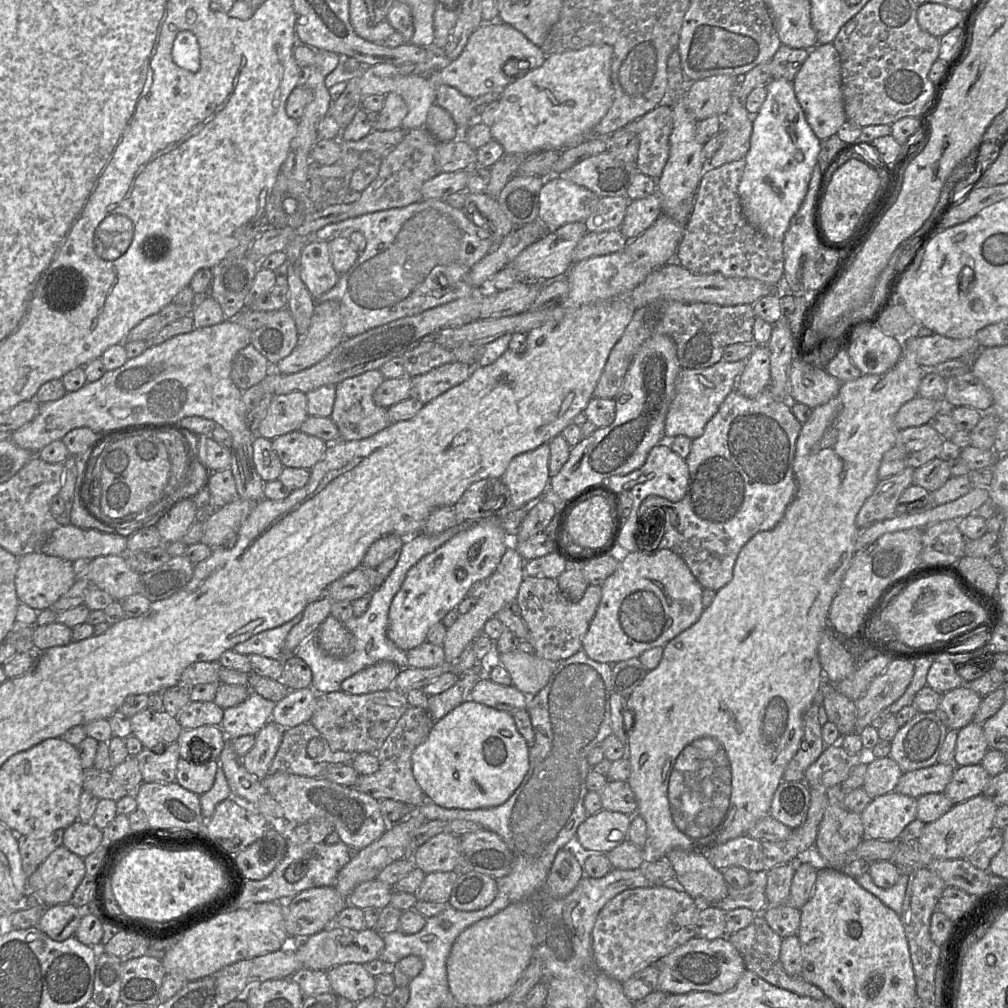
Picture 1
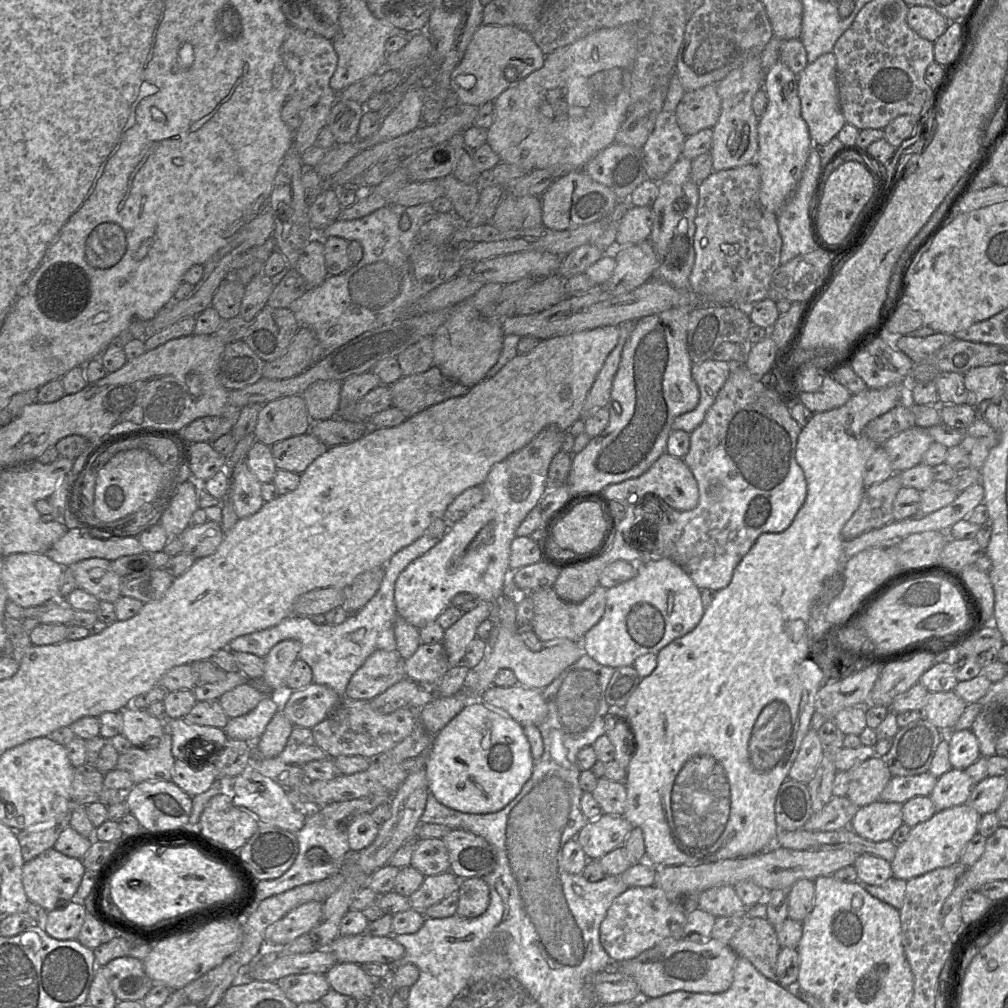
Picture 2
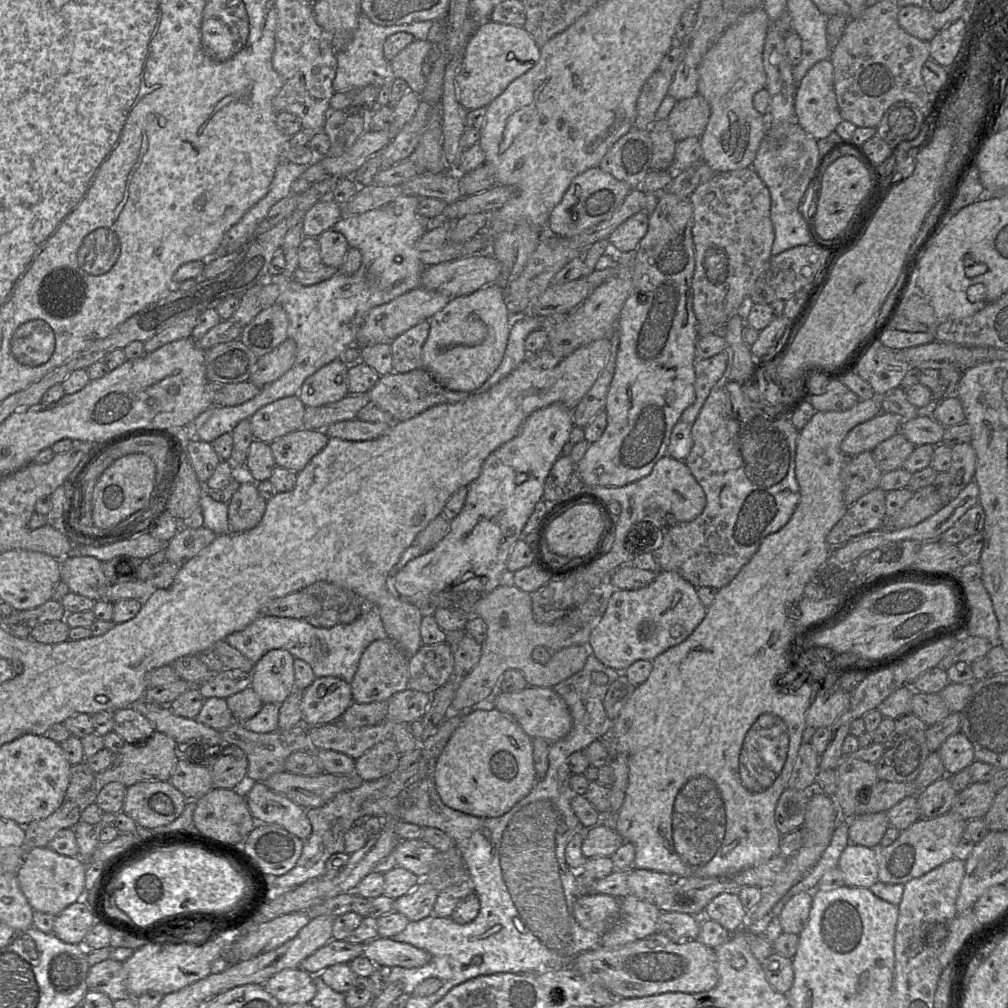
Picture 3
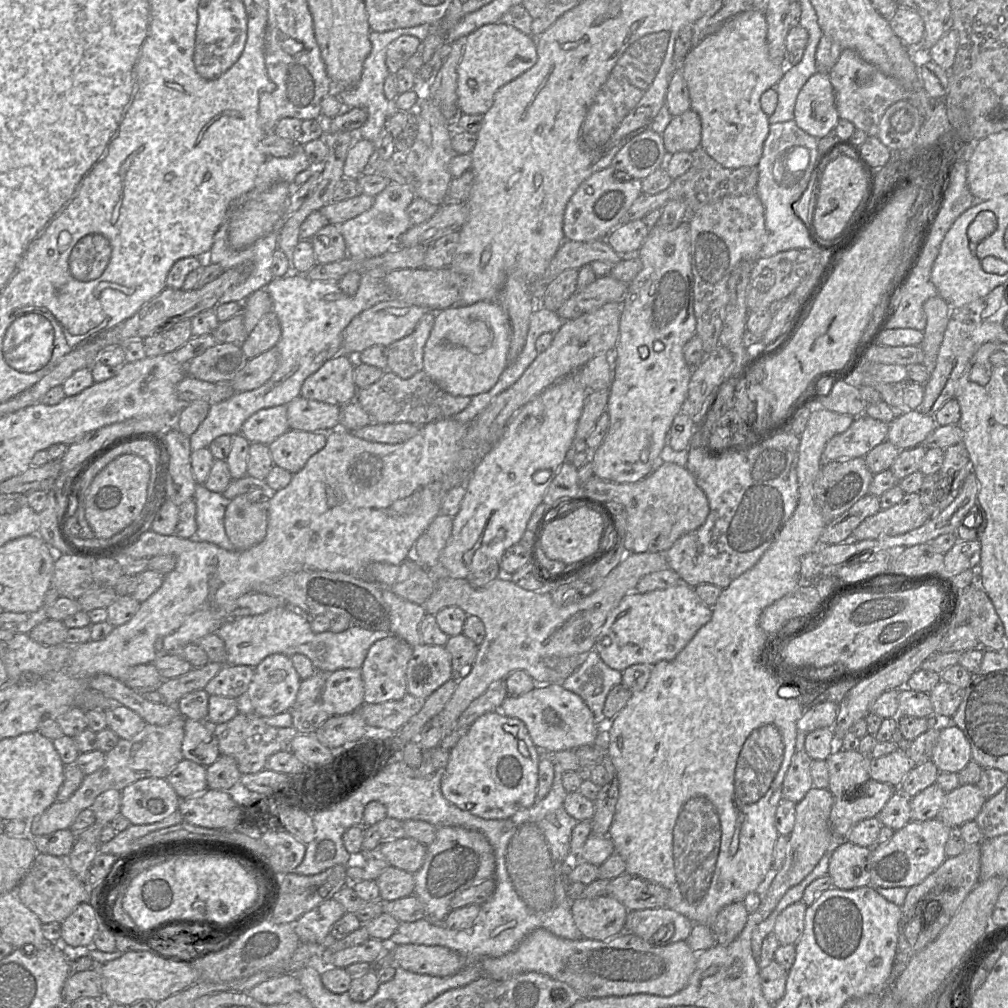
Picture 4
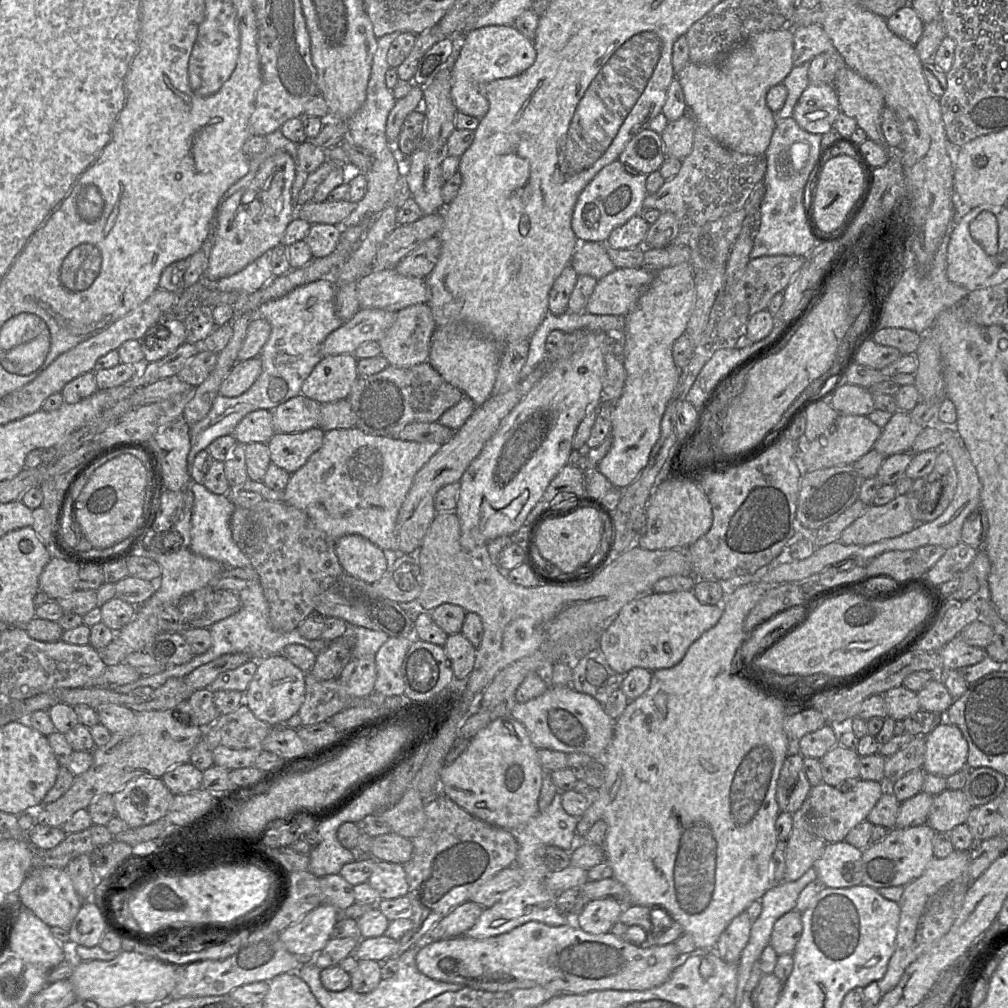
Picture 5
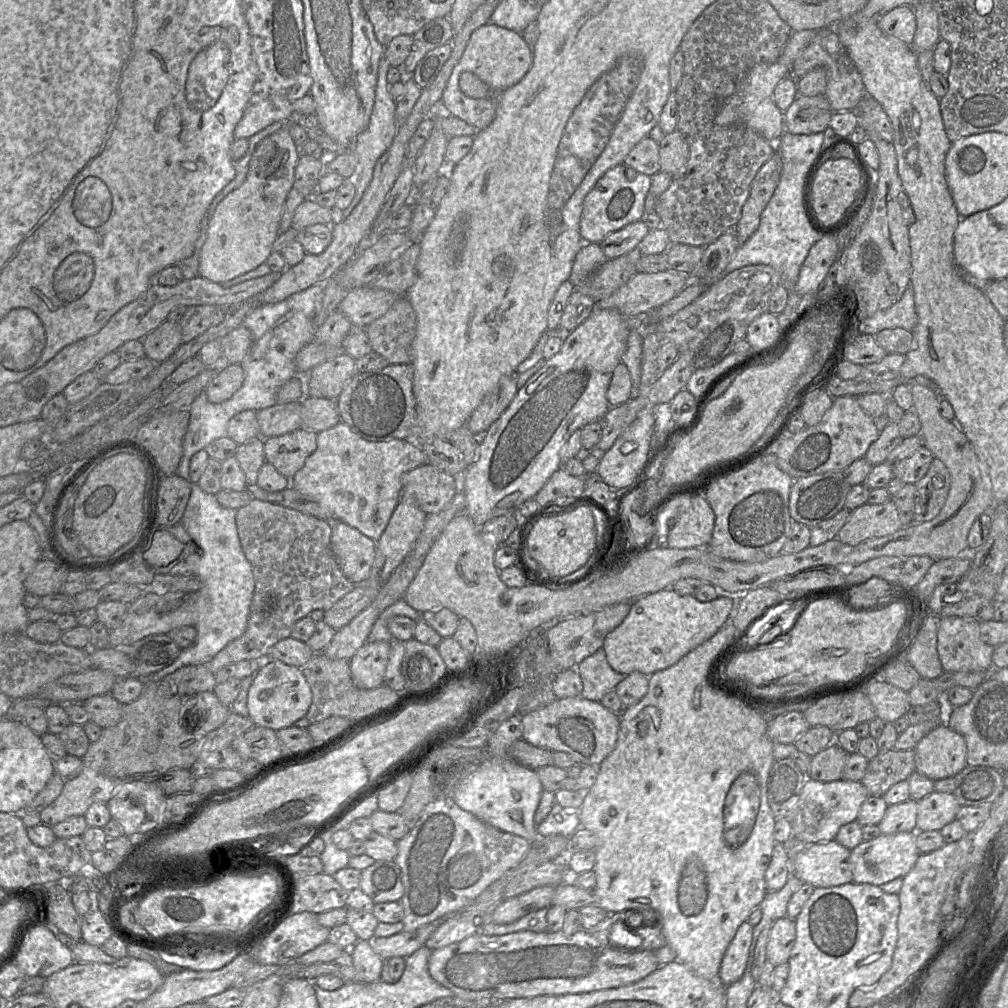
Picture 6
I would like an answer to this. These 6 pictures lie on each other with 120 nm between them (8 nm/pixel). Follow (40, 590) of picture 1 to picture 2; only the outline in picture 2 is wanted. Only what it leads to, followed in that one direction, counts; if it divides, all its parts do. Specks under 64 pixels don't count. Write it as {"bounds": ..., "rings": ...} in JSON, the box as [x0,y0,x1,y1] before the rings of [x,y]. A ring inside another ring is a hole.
{"bounds":[2,553,64,609],"rings":[[[15,553],[4,557],[2,578],[9,601],[25,609],[60,596],[59,590],[64,569],[45,553]]]}

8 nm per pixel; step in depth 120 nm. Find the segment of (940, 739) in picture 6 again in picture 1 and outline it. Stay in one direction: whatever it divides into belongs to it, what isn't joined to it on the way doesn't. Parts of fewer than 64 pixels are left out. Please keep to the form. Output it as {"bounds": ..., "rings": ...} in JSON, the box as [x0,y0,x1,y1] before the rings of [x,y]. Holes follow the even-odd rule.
{"bounds":[954,722,988,766],"rings":[[[971,722],[958,730],[954,764],[956,766],[980,764],[988,750],[982,724]]]}

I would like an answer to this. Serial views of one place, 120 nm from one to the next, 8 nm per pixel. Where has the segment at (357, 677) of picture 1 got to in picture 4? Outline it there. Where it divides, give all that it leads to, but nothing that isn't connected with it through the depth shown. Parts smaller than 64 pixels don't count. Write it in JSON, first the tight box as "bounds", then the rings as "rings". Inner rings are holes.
{"bounds":[361,635,412,704],"rings":[[[389,635],[371,645],[361,666],[364,703],[379,704],[403,698],[407,693],[406,670],[411,656],[412,647],[395,635]]]}

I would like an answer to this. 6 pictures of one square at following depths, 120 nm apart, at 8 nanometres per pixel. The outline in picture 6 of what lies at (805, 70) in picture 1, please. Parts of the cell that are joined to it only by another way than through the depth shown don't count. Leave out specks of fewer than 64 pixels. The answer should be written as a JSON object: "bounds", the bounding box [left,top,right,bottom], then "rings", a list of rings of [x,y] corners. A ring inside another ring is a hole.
{"bounds":[784,95,833,135],"rings":[[[797,95],[784,112],[785,131],[807,135],[824,132],[833,113],[825,95]]]}

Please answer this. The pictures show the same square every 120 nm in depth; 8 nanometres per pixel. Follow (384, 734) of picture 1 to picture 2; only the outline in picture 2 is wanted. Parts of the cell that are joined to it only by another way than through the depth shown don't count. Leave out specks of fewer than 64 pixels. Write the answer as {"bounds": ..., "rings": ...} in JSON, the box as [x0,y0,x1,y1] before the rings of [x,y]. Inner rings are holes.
{"bounds":[311,697,415,759],"rings":[[[341,697],[333,711],[311,730],[316,744],[331,758],[339,756],[362,756],[374,759],[392,749],[411,734],[415,720],[407,707],[399,708],[390,714],[379,714],[369,701]]]}

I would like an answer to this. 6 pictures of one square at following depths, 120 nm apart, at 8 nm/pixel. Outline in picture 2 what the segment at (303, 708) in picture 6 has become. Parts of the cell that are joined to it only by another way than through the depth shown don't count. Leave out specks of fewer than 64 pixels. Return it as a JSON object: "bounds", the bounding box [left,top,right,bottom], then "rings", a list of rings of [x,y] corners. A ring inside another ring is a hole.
{"bounds":[264,640,301,691],"rings":[[[284,640],[277,643],[264,657],[264,682],[273,691],[283,691],[289,672],[299,657],[301,643]]]}

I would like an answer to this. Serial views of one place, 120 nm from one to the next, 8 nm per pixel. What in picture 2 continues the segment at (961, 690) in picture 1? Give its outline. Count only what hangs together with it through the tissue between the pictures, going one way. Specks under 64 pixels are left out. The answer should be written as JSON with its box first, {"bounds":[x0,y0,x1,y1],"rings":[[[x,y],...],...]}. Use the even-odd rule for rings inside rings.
{"bounds":[921,691,967,731],"rings":[[[953,691],[930,693],[921,710],[923,717],[942,731],[952,731],[967,703]]]}

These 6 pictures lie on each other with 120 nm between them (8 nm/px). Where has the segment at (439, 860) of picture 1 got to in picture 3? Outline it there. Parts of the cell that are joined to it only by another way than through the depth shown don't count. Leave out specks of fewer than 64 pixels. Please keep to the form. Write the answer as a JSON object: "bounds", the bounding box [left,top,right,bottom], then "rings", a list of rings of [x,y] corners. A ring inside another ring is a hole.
{"bounds":[391,839,437,878],"rings":[[[410,839],[401,840],[391,854],[396,859],[396,867],[404,868],[419,878],[424,878],[437,853],[434,847],[422,839]]]}

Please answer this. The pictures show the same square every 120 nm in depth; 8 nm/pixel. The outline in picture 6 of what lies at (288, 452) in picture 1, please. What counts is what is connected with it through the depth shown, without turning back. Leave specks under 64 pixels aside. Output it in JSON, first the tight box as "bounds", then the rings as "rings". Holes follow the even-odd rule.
{"bounds":[264,428,318,479],"rings":[[[300,428],[293,432],[273,436],[264,439],[264,454],[266,462],[272,464],[279,473],[288,479],[292,477],[302,468],[306,459],[316,450],[318,433]]]}

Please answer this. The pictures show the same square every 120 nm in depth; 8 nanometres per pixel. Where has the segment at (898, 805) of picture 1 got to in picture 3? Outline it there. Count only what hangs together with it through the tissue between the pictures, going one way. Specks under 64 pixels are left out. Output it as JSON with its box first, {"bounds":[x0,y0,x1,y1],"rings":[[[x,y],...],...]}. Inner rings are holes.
{"bounds":[848,812,890,849],"rings":[[[886,812],[856,815],[849,820],[848,838],[851,844],[877,849],[890,826]]]}

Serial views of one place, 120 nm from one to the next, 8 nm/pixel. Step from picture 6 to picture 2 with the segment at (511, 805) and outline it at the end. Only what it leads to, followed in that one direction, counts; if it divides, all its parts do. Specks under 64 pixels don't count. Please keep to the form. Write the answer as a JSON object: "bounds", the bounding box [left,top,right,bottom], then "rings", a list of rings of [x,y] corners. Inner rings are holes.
{"bounds":[424,700,535,814],"rings":[[[479,700],[469,702],[433,736],[431,746],[424,755],[428,793],[442,805],[470,814],[490,814],[503,809],[529,780],[535,763],[523,726],[512,718],[505,718],[490,711]]]}

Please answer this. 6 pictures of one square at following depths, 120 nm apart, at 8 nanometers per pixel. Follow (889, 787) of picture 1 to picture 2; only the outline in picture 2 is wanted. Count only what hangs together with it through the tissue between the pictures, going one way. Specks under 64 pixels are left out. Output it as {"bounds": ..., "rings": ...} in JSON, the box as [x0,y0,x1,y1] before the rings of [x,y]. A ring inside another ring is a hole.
{"bounds":[847,757,892,808],"rings":[[[871,757],[847,771],[849,788],[847,797],[858,808],[879,800],[892,775],[883,759]]]}

